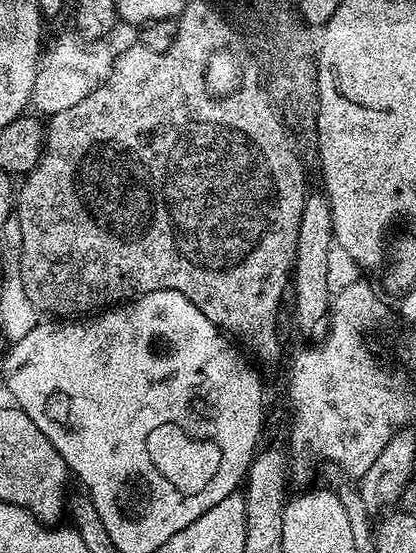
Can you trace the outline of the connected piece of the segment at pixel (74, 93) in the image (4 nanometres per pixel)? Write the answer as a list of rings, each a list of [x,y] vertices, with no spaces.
[[[72,32],[62,35],[49,50],[47,47],[36,68],[31,109],[41,110],[36,112],[44,116],[57,114],[71,108],[73,104],[78,104],[78,100],[84,100],[91,90],[106,81],[108,73],[112,70],[114,54],[113,51],[95,48],[97,48],[95,45],[85,44]]]

